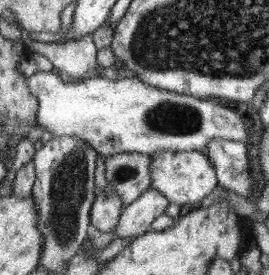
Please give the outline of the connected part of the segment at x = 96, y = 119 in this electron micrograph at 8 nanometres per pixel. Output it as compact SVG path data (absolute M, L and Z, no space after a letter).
M55 70L37 71L28 76L28 86L39 100L39 113L36 122L44 132L51 132L53 137L75 136L84 139L102 155L124 152L136 152L149 155L165 150L201 151L213 139L225 139L247 142L249 131L243 124L243 113L237 114L232 103L221 105L215 99L193 98L187 94L177 94L149 86L138 77L123 75L114 79L96 76L91 78L67 79L65 82Z

